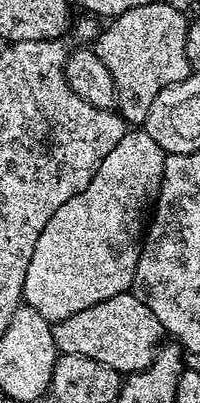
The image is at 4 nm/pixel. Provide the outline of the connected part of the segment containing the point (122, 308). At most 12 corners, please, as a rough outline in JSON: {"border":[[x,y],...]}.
{"border":[[133,291],[53,325],[62,354],[144,370],[164,336]]}

